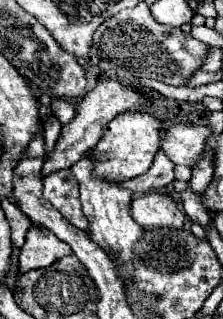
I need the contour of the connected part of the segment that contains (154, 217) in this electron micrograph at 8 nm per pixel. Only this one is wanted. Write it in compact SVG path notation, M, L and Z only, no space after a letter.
M146 193L144 197L136 197L132 201L132 217L142 229L182 229L186 219L186 215L176 207L172 197L162 193Z

